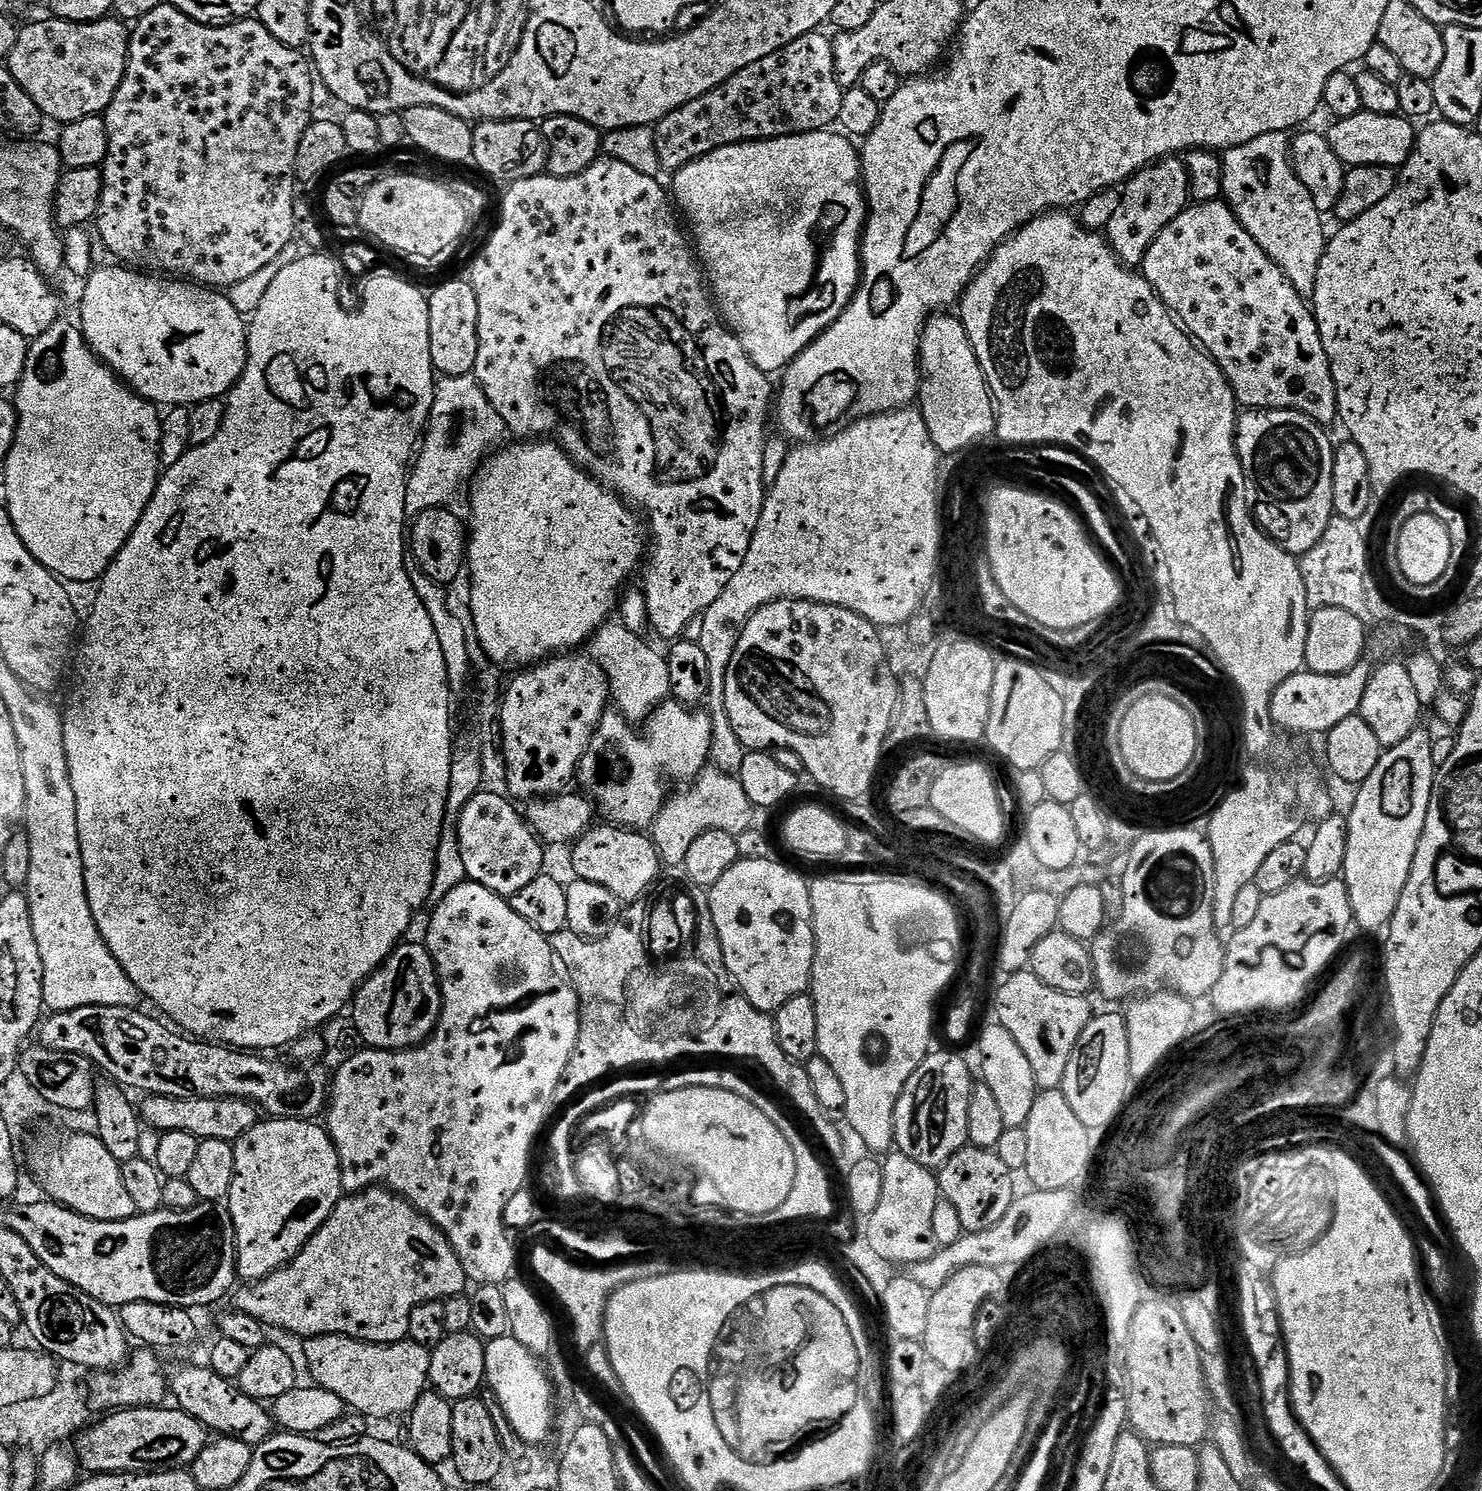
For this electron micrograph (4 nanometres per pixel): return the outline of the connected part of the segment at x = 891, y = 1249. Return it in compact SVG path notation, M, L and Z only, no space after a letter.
M898 1150L885 1155L883 1160L882 1198L878 1202L878 1210L866 1218L866 1243L878 1258L893 1266L926 1262L938 1251L934 1238L934 1206L942 1197L937 1173L914 1162L914 1158L906 1158L906 1154Z

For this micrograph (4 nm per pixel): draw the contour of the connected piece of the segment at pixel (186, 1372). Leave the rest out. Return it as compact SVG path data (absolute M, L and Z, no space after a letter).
M207 1366L178 1369L170 1376L170 1392L173 1397L176 1395L175 1403L180 1409L220 1436L233 1436L255 1446L273 1435L274 1421L269 1409L259 1400L238 1394L233 1381L223 1380Z

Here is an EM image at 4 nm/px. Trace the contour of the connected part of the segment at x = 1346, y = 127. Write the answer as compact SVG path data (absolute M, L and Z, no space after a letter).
M1360 111L1354 118L1336 120L1326 135L1334 154L1348 168L1358 166L1386 166L1399 169L1410 158L1412 148L1416 145L1417 129L1411 119L1403 115L1387 116L1386 114L1370 114Z

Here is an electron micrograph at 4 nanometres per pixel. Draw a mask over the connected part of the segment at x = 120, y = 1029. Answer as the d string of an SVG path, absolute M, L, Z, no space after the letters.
M82 1006L78 1010L58 1012L39 1025L38 1044L52 1051L85 1056L100 1072L108 1075L105 1077L125 1089L137 1088L148 1096L246 1100L261 1113L282 1120L315 1121L316 1115L325 1111L326 1076L324 1080L322 1069L311 1072L308 1066L287 1068L276 1060L263 1060L260 1057L263 1055L248 1050L201 1042L142 1013L134 1008L110 1006Z

